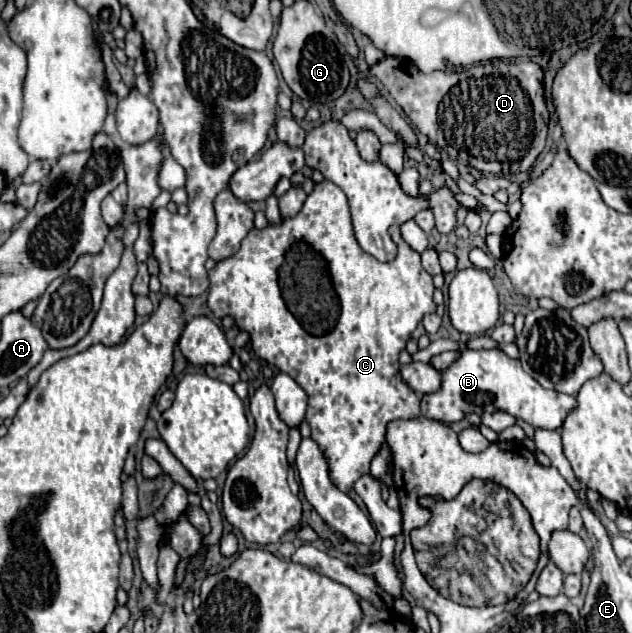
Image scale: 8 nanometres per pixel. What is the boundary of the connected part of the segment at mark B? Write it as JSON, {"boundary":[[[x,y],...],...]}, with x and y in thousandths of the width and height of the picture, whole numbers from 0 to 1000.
{"boundary":[[[737,553],[722,572],[715,572],[703,588],[696,588],[699,607],[687,622],[668,626],[668,657],[718,670],[731,660],[750,654],[778,654],[785,648],[804,651],[813,660],[826,660],[845,676],[883,679],[896,654],[911,641],[911,629],[886,622],[880,616],[858,613],[839,591],[832,591],[820,569],[804,566],[794,553]]]}

